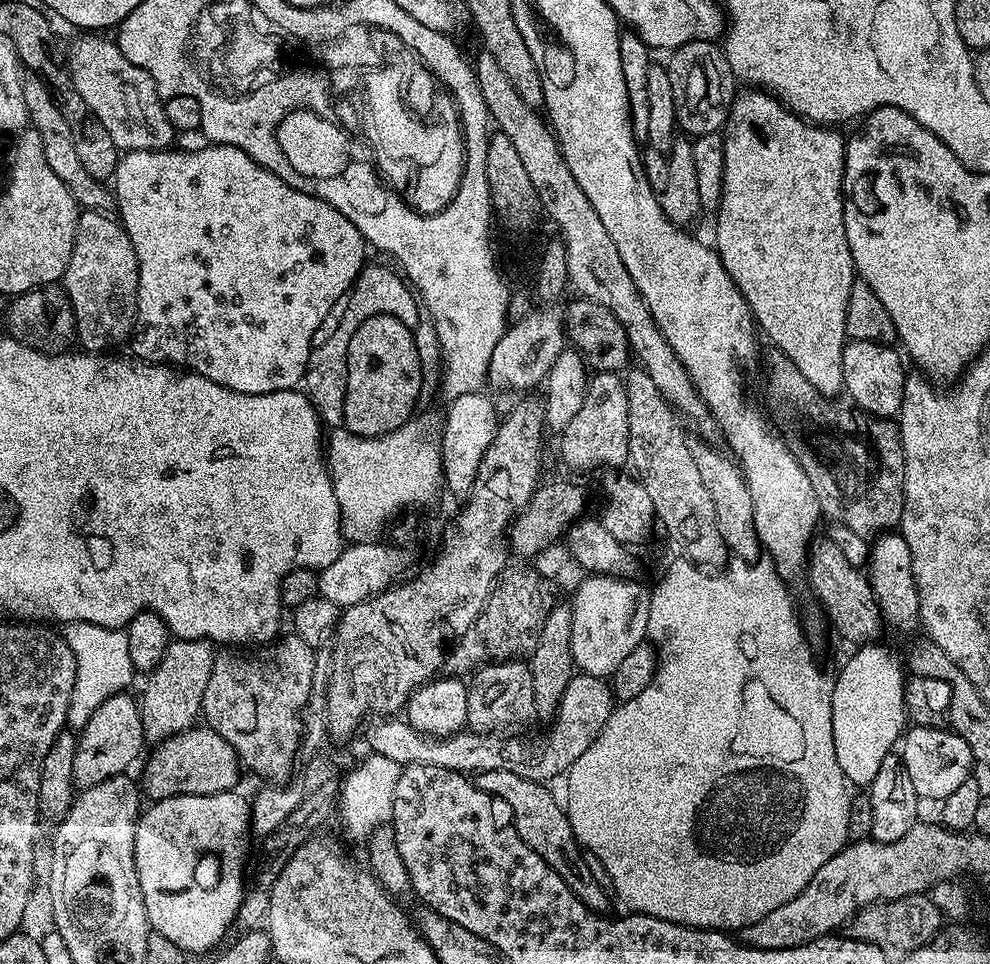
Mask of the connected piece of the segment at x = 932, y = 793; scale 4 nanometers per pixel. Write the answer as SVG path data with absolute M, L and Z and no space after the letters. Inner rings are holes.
M912 726L903 733L902 745L904 753L902 759L904 768L910 774L910 782L914 782L917 797L933 802L946 798L953 790L958 790L962 782L966 782L973 775L974 761L972 751L965 740L957 732L944 728L930 728L931 726Z

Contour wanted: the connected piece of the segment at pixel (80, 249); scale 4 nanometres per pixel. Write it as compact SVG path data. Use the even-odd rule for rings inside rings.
M84 210L79 213L76 222L76 233L74 234L74 242L76 245L72 247L72 253L70 254L70 262L66 266L64 271L64 278L62 281L62 287L66 295L68 295L68 301L70 306L74 310L76 315L76 334L78 337L78 344L85 352L94 352L97 354L107 353L115 344L120 344L129 339L130 336L130 313L133 311L136 302L136 291L138 290L138 258L134 254L134 242L130 242L130 238L126 234L123 224L115 215L107 216L109 213L104 210Z

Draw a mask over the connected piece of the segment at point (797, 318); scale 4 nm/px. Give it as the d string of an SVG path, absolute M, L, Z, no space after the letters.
M752 90L744 92L733 99L729 110L726 127L722 132L724 142L724 177L722 178L722 194L720 207L714 213L716 219L716 244L714 251L720 256L722 266L736 283L736 288L742 298L749 304L759 331L768 335L771 347L781 352L798 370L802 370L802 378L810 382L819 392L832 398L843 389L844 375L842 374L842 354L846 337L846 302L850 302L852 283L857 280L858 273L852 264L850 246L846 242L846 226L844 225L844 153L846 136L832 126L815 123L789 110L771 91Z

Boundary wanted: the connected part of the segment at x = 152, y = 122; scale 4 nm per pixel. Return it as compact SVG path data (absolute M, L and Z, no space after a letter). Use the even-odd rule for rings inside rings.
M98 34L81 36L84 36L81 40L71 41L66 71L72 88L82 94L82 102L86 102L94 118L106 126L110 142L114 142L121 153L165 147L166 124L162 119L161 105L152 104L154 85L151 76L129 62L120 53L119 44L111 39L102 40Z

